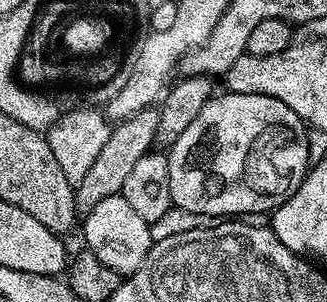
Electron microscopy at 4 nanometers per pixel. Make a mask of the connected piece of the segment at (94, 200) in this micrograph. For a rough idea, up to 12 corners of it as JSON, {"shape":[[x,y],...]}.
{"shape":[[158,108],[118,122],[74,186],[86,215],[120,196],[137,159],[155,145]]}

